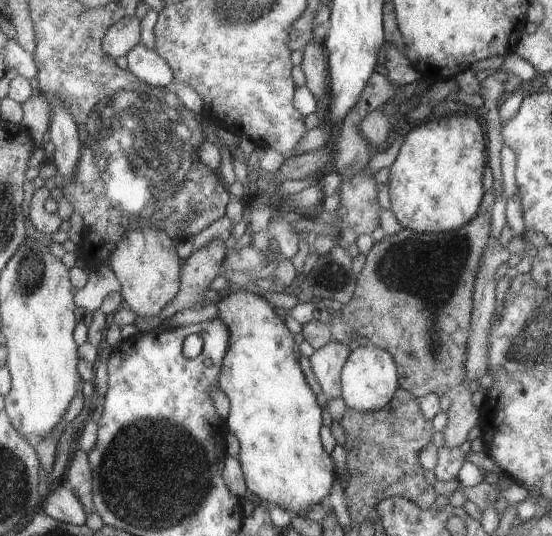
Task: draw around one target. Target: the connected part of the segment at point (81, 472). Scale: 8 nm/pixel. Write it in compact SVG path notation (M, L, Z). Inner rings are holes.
M75 448L73 458L68 463L65 480L62 483L73 491L75 498L83 506L83 512L91 514L95 510L92 502L91 470L87 460L87 453Z

